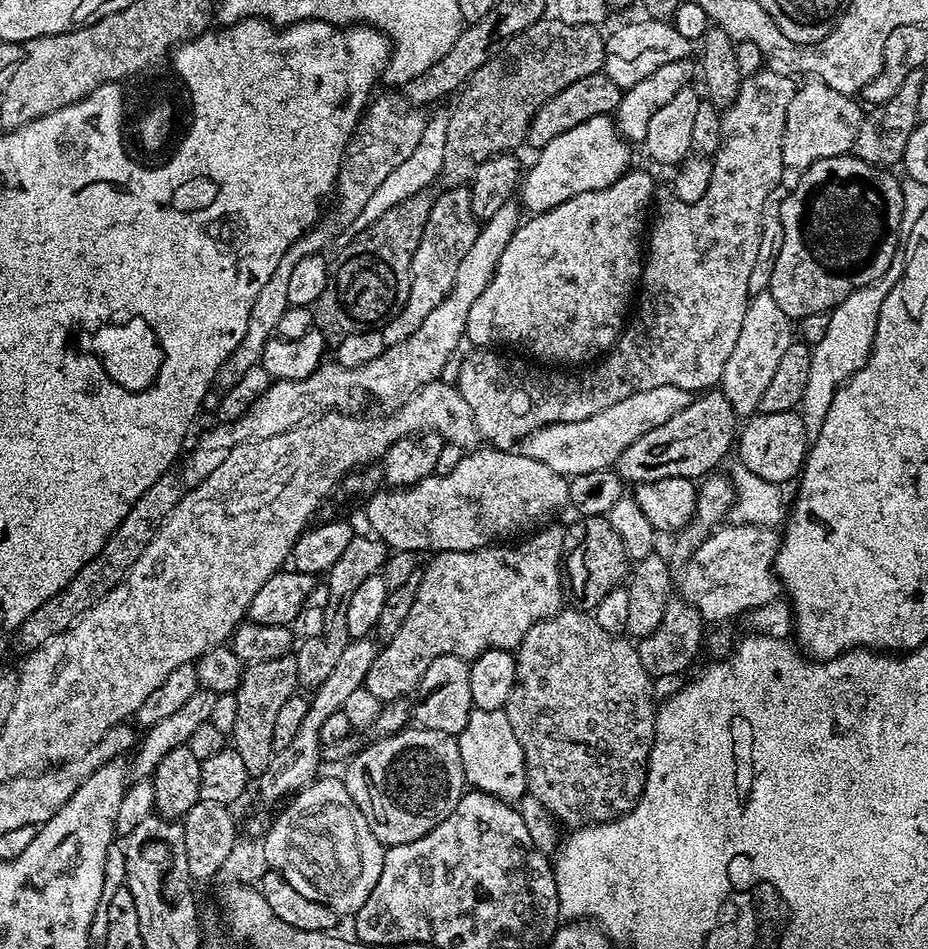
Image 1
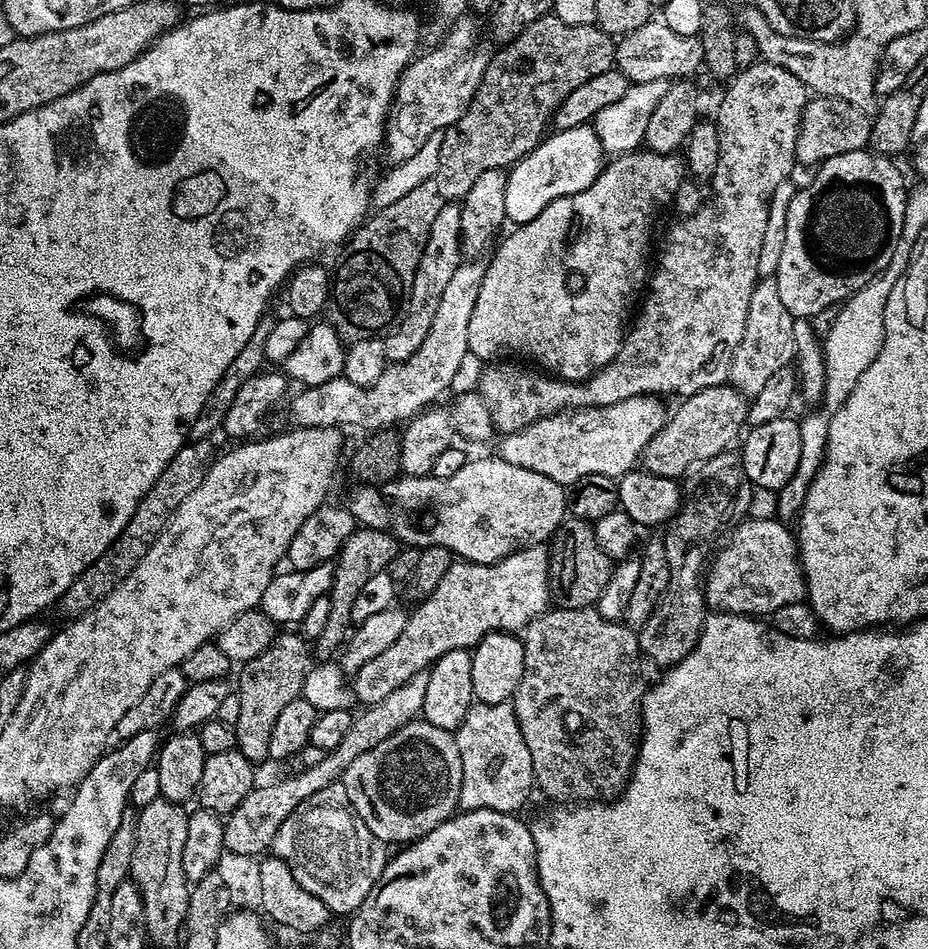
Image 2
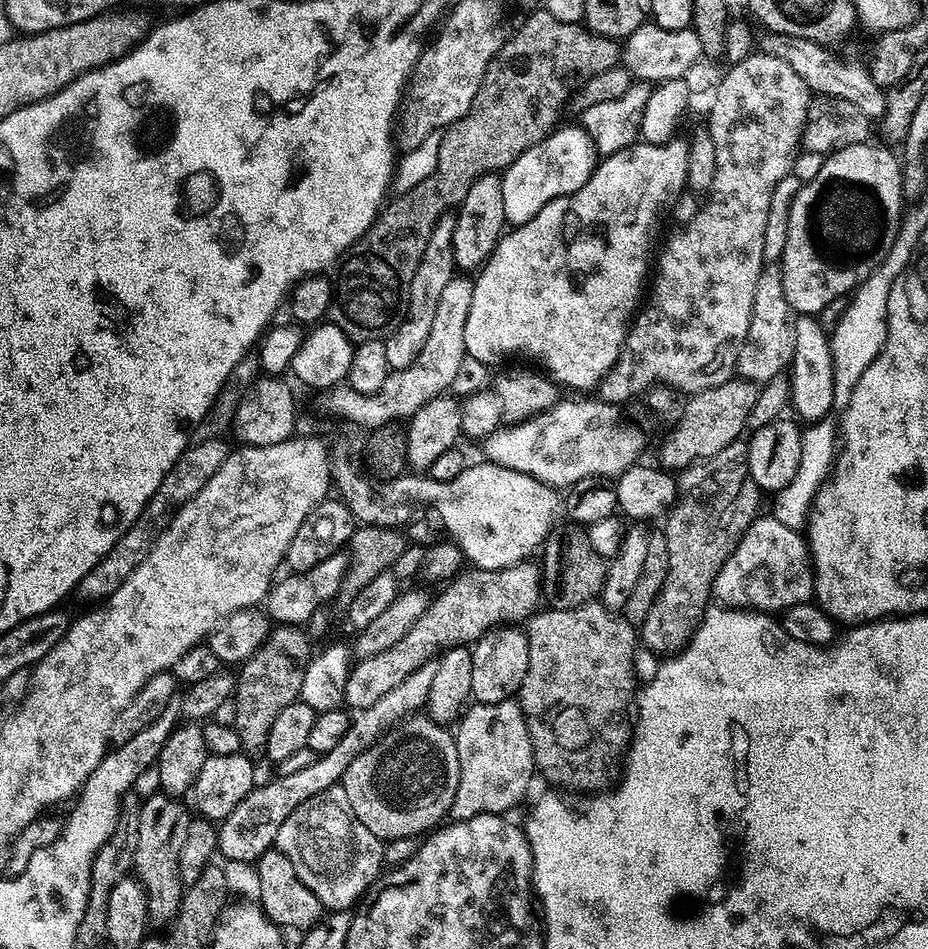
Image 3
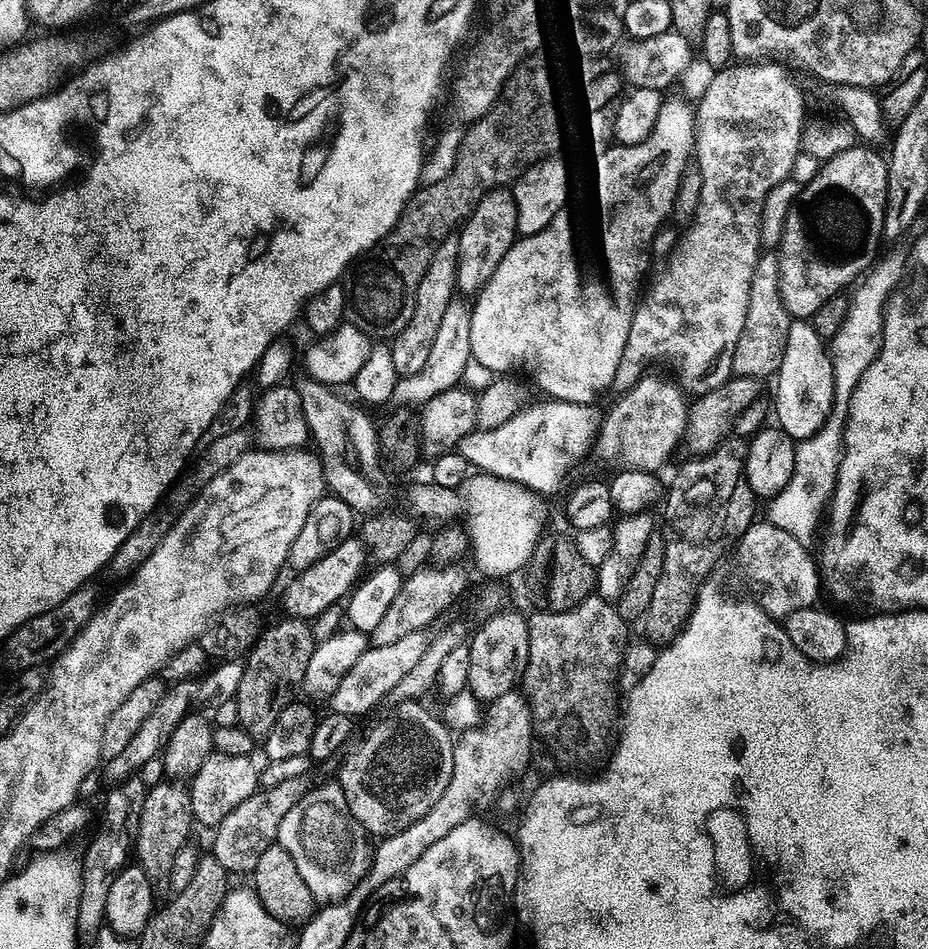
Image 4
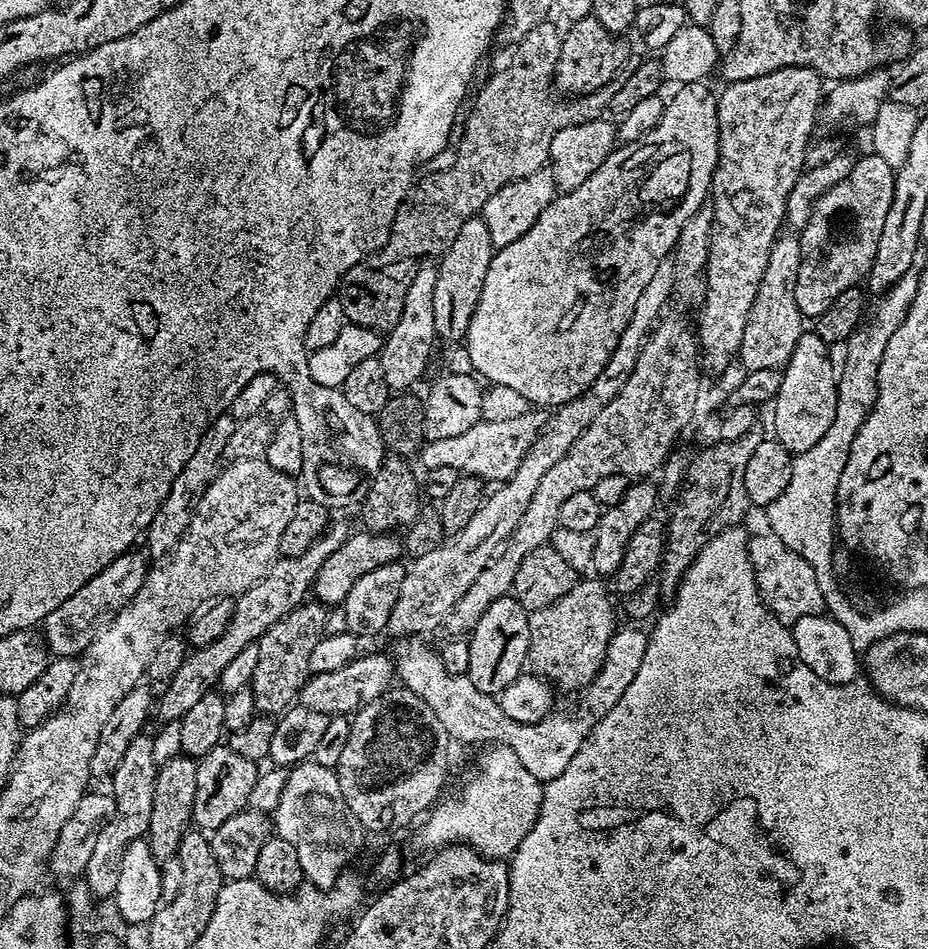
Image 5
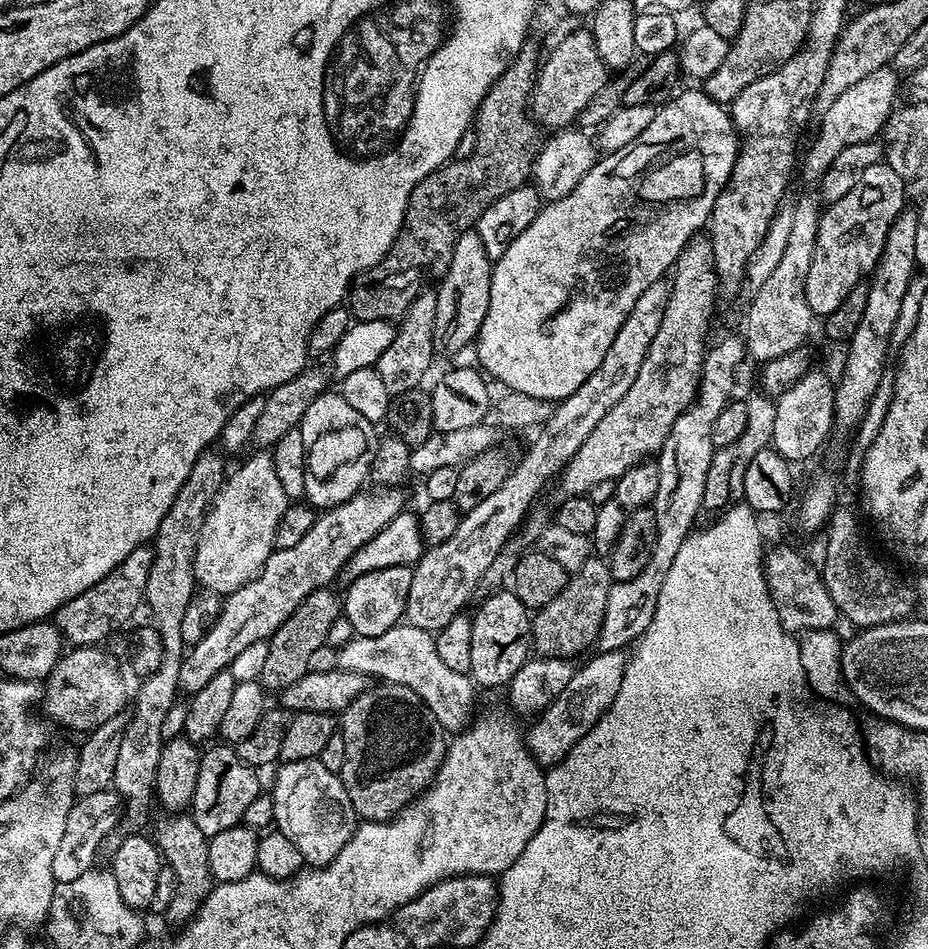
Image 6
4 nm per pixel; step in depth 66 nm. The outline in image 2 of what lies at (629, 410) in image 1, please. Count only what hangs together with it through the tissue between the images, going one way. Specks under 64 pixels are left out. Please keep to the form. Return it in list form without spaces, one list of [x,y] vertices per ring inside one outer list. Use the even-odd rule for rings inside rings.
[[[659,395],[635,396],[622,402],[614,402],[610,406],[599,409],[594,415],[593,409],[578,408],[567,412],[556,412],[552,416],[542,418],[530,426],[517,432],[507,433],[498,449],[501,460],[514,462],[514,466],[522,466],[534,470],[538,474],[546,474],[554,478],[554,482],[571,486],[586,474],[606,474],[620,478],[625,472],[637,467],[645,446],[662,430],[662,426],[670,419],[670,408],[663,404]]]

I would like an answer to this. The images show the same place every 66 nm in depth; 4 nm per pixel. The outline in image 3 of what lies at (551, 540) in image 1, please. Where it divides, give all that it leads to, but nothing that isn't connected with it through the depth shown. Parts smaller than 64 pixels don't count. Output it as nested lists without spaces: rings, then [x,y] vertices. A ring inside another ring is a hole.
[[[532,562],[515,564],[503,568],[501,572],[490,570],[464,570],[459,573],[445,588],[440,597],[433,599],[426,614],[422,616],[402,638],[402,642],[394,642],[390,650],[382,650],[373,656],[363,657],[351,669],[346,682],[344,701],[349,709],[355,710],[371,706],[378,702],[382,694],[394,690],[402,678],[414,674],[418,666],[433,659],[436,650],[449,646],[468,646],[480,639],[491,628],[505,622],[524,622],[537,611],[542,600],[542,572]]]

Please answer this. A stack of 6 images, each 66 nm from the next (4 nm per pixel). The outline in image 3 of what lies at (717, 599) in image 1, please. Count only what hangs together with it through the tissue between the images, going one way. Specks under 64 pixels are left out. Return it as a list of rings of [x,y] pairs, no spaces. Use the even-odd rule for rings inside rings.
[[[771,514],[757,515],[752,525],[744,532],[744,537],[736,543],[736,549],[726,558],[718,570],[712,584],[715,599],[730,608],[752,609],[765,614],[780,614],[785,609],[806,603],[814,596],[814,569],[810,559],[810,549],[805,537],[790,526],[782,526]]]

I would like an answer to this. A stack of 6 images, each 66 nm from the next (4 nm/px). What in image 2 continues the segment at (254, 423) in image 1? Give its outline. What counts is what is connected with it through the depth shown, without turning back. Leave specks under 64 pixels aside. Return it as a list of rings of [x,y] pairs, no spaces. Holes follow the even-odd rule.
[[[460,262],[450,271],[450,282],[446,290],[442,290],[442,298],[436,304],[436,312],[432,315],[430,330],[418,350],[410,354],[408,360],[398,360],[389,363],[383,374],[374,382],[371,388],[363,388],[345,378],[335,376],[330,382],[322,382],[318,386],[304,386],[292,400],[292,424],[298,428],[335,428],[349,424],[352,428],[361,428],[364,434],[379,432],[380,429],[391,429],[403,425],[412,419],[417,412],[423,412],[429,407],[452,383],[464,364],[464,356],[469,355],[468,331],[470,330],[470,314],[474,314],[474,302],[478,302],[478,290],[482,286],[485,265],[480,262]]]

